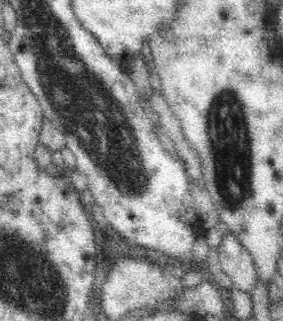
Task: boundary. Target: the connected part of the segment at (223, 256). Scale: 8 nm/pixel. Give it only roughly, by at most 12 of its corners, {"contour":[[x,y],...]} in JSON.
{"contour":[[226,226],[216,249],[235,289],[250,294],[257,279],[254,260]]}

